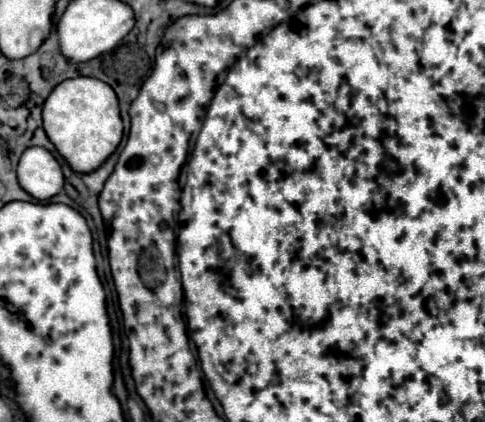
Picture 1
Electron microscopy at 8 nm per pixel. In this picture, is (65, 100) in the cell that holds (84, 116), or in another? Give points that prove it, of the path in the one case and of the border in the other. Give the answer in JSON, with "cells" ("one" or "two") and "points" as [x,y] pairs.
{"cells":"one","points":[[76,109]]}

